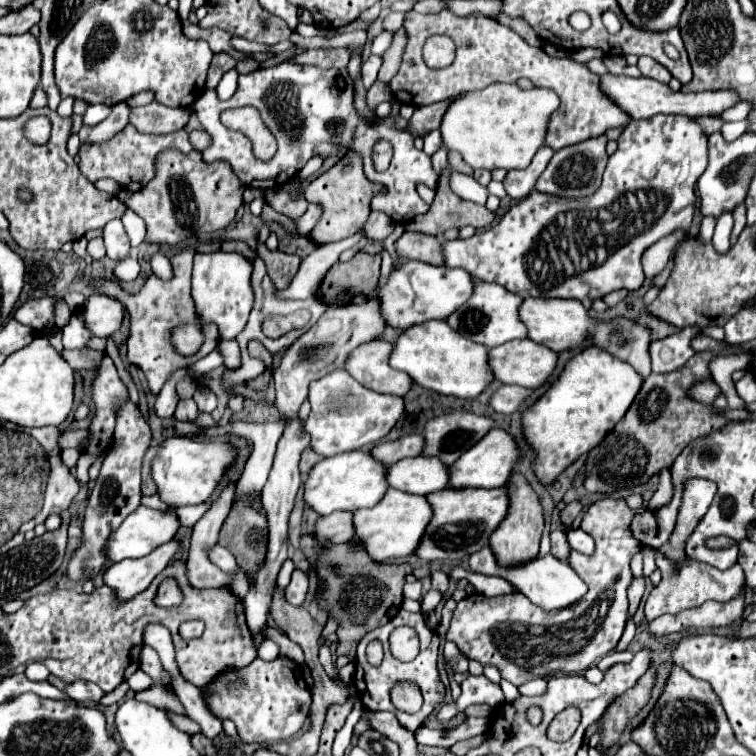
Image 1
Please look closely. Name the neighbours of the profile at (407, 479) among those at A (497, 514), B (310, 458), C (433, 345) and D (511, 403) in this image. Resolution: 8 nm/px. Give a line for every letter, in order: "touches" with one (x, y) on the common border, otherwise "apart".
A: touches (436, 490)
B: apart
C: apart
D: apart

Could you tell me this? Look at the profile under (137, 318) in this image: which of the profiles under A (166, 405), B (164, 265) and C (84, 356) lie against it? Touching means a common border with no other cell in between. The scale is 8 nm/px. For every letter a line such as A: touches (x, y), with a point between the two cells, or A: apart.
A: touches (169, 377)
B: touches (171, 268)
C: apart

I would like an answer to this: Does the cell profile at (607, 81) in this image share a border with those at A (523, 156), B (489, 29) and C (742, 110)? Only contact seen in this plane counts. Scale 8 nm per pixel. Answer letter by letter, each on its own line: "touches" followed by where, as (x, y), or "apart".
A: apart
B: touches (610, 100)
C: touches (728, 107)

